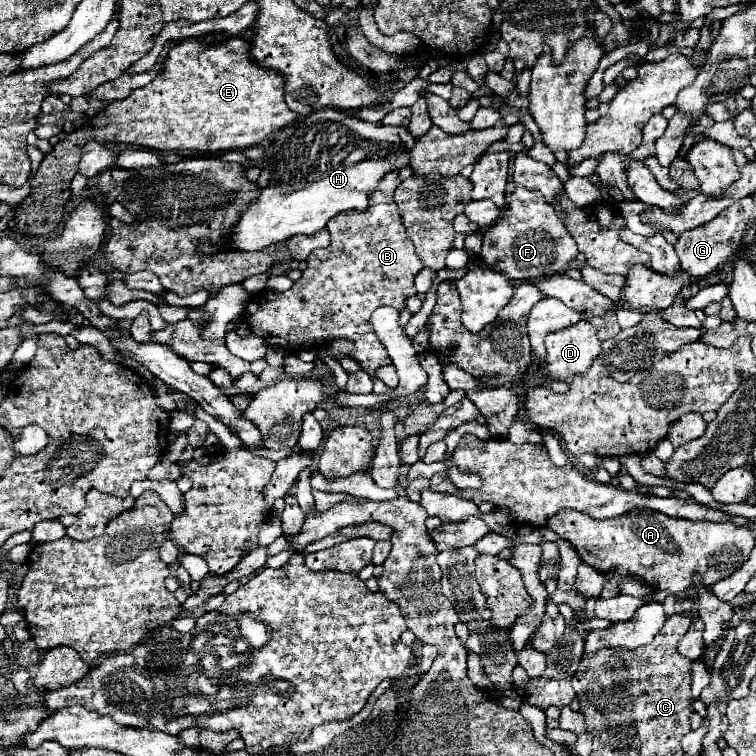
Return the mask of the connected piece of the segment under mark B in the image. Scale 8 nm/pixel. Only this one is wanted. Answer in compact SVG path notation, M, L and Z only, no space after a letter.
M399 170L387 172L375 190L369 194L369 208L365 212L341 212L333 216L327 224L327 230L331 234L331 244L327 248L315 250L307 258L307 268L303 270L303 276L287 290L287 292L255 292L249 298L249 304L245 308L245 322L253 330L253 334L261 336L269 346L279 346L285 350L301 350L301 348L319 348L333 340L349 340L353 342L351 358L375 380L375 372L381 366L391 364L391 358L377 338L373 326L371 326L371 314L381 306L393 306L397 312L401 312L407 306L407 298L417 296L415 288L415 276L425 268L423 262L415 254L413 242L407 238L405 226L401 222L401 214L397 210L397 204L393 202L393 192L401 184Z

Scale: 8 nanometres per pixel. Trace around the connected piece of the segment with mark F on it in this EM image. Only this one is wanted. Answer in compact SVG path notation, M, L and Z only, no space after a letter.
M519 186L511 194L511 200L497 222L485 232L481 260L489 268L505 274L509 280L539 282L541 278L563 272L577 254L579 250L573 236L565 230L555 208L545 200L545 196Z

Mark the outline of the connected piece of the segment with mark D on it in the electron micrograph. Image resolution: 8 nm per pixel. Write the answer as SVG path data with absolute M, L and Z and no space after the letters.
M577 322L571 328L549 334L545 338L545 346L545 380L567 380L585 374L593 360L601 354L597 328L589 322Z

